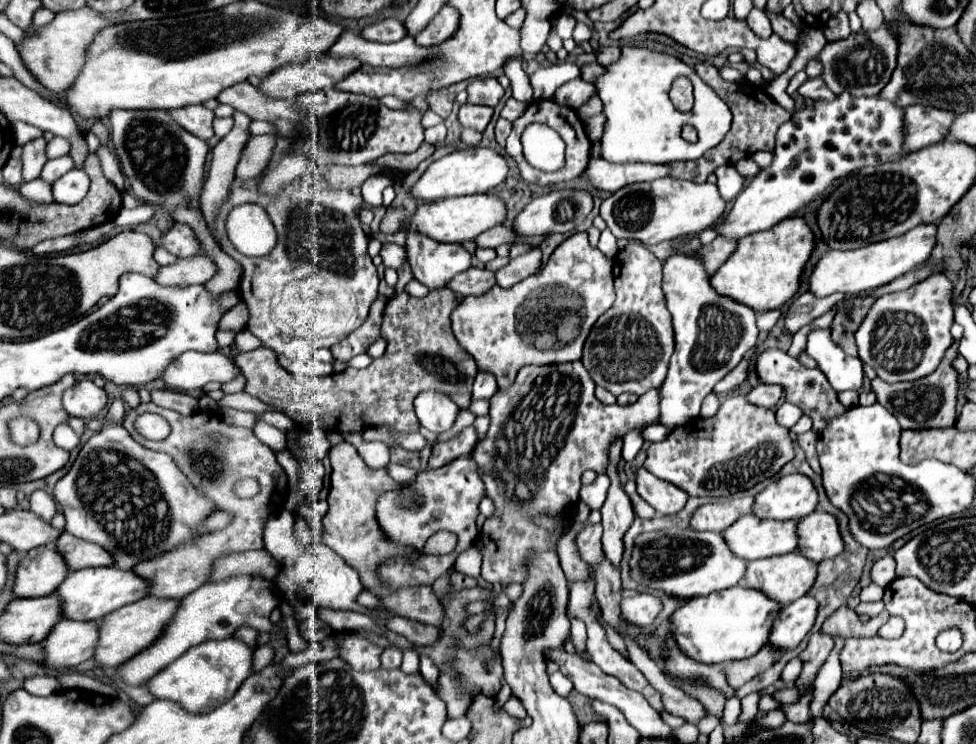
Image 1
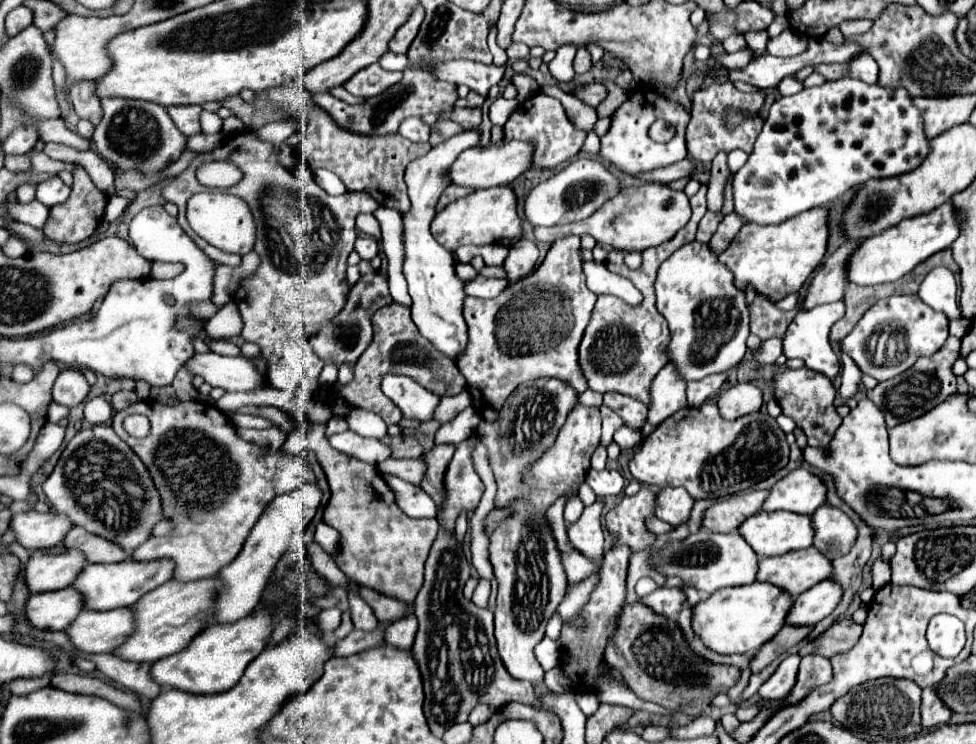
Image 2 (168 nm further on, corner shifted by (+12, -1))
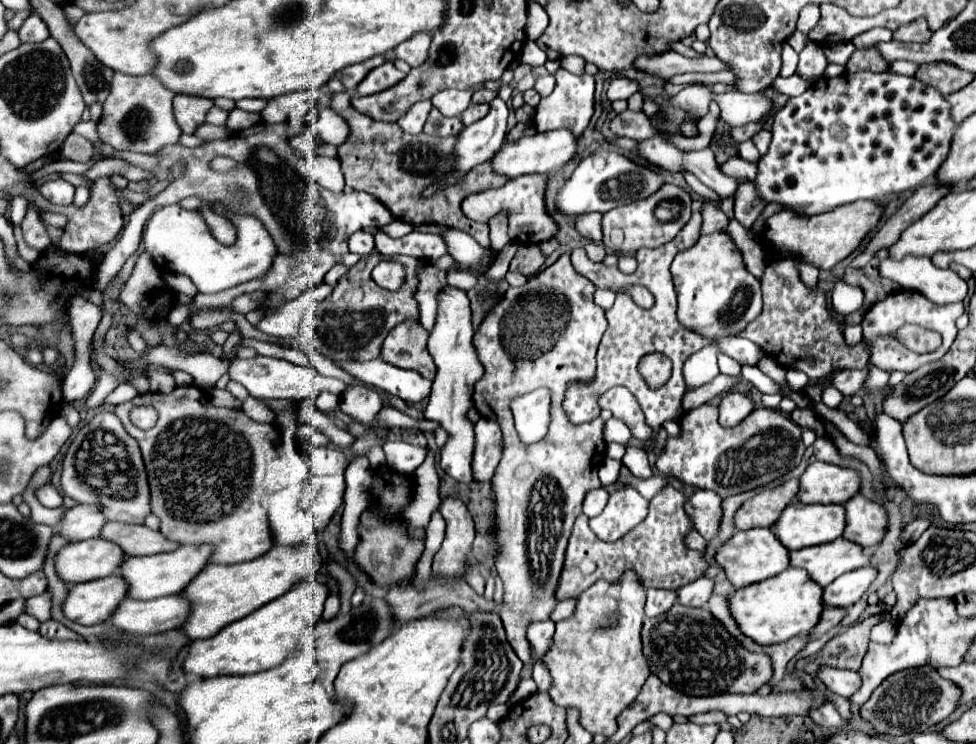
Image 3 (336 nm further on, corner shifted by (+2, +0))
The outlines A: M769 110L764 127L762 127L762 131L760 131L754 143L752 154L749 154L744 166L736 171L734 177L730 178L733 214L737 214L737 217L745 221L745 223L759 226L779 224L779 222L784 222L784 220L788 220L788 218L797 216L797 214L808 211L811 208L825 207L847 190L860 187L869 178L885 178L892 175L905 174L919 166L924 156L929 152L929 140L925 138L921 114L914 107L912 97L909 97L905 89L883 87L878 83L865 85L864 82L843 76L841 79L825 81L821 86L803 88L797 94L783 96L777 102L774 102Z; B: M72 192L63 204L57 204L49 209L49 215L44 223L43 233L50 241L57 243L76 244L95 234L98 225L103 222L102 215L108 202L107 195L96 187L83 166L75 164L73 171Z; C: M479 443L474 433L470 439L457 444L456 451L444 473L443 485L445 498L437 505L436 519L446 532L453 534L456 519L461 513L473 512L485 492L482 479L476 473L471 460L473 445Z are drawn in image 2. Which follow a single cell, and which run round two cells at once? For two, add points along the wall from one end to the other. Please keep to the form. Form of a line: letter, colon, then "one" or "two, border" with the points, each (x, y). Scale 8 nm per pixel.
A: one
B: one
C: one

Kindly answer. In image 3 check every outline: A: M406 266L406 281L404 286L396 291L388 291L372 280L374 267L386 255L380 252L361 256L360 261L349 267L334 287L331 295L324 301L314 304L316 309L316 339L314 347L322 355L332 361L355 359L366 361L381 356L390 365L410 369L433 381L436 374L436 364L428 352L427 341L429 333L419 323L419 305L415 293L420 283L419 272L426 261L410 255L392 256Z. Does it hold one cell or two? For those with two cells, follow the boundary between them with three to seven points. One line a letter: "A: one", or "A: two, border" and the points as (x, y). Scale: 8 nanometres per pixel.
A: two, border (418, 322), (407, 319), (403, 323), (399, 323), (383, 340), (380, 347), (380, 355)

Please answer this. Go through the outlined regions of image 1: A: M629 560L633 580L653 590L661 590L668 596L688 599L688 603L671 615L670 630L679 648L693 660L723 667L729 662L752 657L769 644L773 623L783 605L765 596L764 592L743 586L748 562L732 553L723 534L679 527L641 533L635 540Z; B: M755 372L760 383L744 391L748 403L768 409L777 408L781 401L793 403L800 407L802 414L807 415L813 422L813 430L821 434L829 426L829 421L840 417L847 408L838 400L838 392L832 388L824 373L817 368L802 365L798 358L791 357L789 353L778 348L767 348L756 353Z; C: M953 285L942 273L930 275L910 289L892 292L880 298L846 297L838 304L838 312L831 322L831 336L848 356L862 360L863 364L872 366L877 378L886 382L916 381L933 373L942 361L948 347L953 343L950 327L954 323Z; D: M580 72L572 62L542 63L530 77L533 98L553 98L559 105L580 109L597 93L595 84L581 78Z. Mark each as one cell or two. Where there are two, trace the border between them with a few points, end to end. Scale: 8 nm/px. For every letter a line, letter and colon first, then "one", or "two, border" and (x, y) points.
A: two, border (741, 583), (719, 591), (694, 596), (688, 600)
B: two, border (760, 381), (778, 384), (783, 389), (784, 398)
C: two, border (874, 301), (854, 334), (858, 355)
D: two, border (579, 76), (561, 84), (552, 93), (553, 97)

